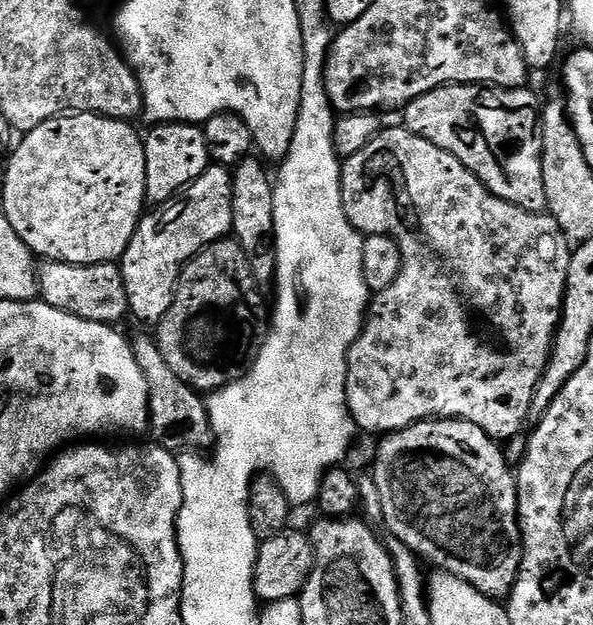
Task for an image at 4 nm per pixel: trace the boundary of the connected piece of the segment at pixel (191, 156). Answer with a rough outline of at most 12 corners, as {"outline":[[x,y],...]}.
{"outline":[[164,122],[144,138],[151,207],[212,164],[201,125]]}

